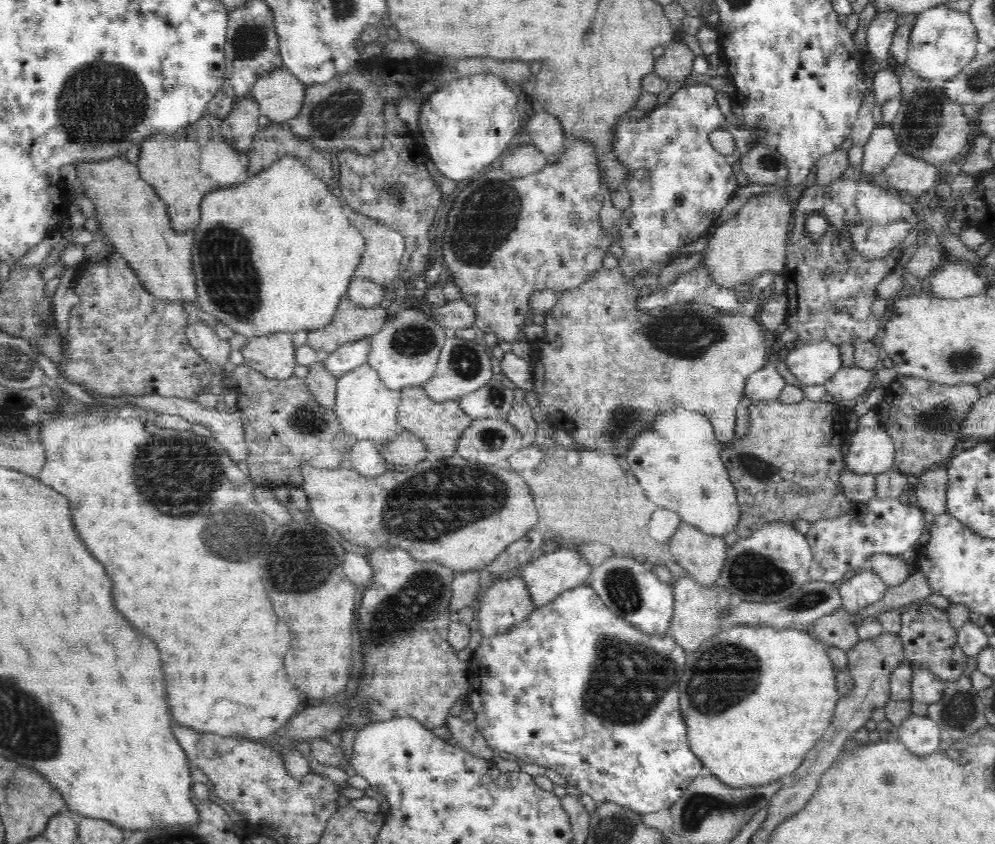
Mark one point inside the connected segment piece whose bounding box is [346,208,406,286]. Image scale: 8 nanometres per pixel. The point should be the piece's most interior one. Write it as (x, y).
(384, 246)

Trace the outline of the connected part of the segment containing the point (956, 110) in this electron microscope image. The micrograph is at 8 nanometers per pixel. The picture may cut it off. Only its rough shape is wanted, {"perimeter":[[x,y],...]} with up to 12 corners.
{"perimeter":[[894,67],[899,155],[960,157],[973,120],[943,82]]}

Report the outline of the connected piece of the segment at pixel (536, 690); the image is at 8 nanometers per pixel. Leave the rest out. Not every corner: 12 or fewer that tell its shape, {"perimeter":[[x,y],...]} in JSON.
{"perimeter":[[580,584],[467,662],[496,754],[597,804],[700,774],[687,652]]}

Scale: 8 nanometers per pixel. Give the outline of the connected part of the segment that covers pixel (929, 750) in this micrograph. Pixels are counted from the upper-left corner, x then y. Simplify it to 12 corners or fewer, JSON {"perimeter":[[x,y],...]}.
{"perimeter":[[911,714],[897,726],[898,741],[915,755],[940,751],[939,726]]}

